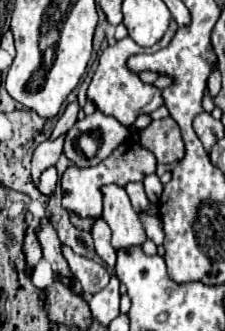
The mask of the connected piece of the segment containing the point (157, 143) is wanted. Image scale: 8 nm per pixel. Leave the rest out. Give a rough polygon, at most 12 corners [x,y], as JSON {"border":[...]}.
{"border":[[173,117],[151,121],[139,131],[141,147],[157,163],[175,163],[185,155]]}

